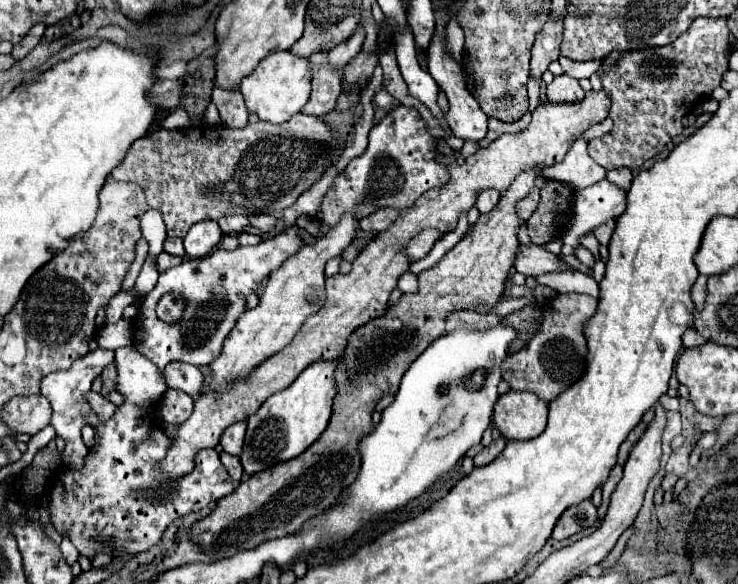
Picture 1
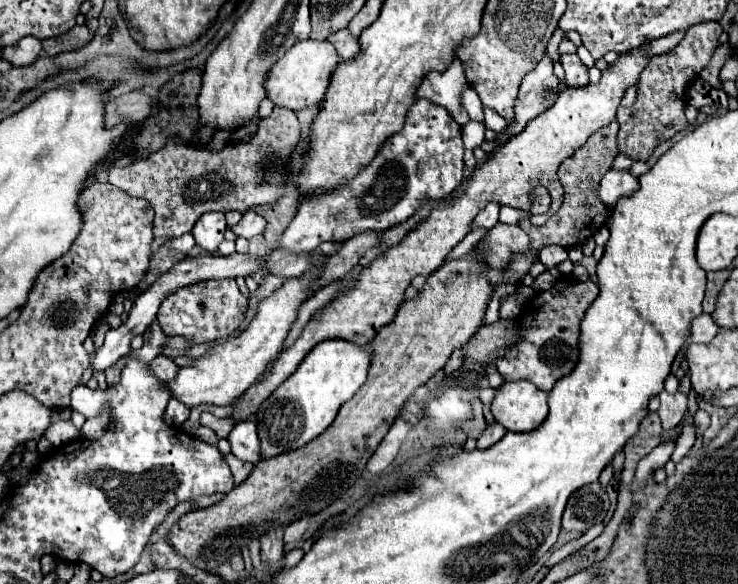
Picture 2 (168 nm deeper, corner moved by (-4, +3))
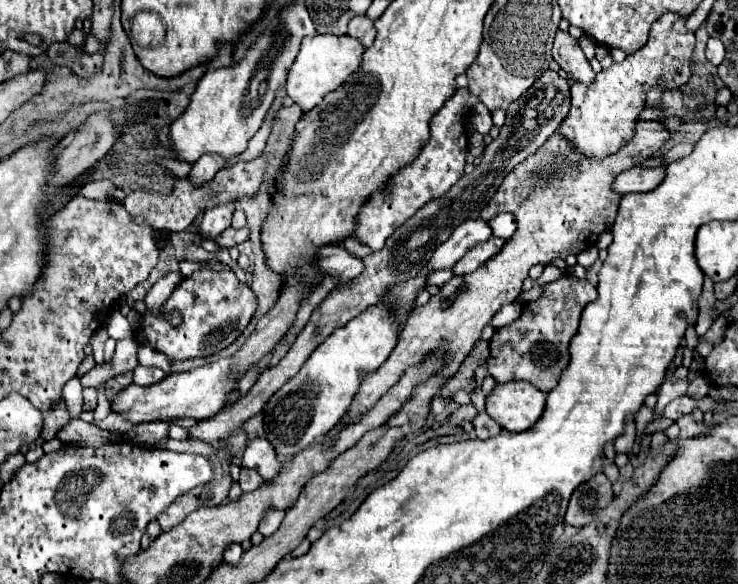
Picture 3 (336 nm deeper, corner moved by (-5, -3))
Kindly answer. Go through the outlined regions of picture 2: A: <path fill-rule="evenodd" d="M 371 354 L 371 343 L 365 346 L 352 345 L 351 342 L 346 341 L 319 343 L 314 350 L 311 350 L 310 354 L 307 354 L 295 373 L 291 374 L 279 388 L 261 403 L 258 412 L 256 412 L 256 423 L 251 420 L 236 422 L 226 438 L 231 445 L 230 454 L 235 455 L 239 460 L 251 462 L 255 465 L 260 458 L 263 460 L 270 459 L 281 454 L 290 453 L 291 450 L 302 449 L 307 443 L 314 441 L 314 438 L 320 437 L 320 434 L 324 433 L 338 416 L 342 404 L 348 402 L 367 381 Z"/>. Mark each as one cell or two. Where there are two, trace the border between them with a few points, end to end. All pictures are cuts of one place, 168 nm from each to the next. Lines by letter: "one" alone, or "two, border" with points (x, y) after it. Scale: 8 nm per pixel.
A: two, border (256, 423), (255, 428), (259, 442), (260, 457)

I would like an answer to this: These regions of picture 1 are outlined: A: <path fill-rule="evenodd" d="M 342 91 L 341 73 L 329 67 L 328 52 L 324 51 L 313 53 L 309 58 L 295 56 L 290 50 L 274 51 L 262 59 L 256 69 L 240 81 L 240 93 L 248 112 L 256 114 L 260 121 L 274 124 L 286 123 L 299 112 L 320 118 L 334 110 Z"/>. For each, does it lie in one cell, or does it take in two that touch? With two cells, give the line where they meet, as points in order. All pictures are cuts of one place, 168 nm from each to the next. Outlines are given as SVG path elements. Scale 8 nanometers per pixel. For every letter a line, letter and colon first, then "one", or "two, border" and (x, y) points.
A: two, border (309, 58), (311, 64), (311, 90), (307, 102), (301, 109), (302, 111)

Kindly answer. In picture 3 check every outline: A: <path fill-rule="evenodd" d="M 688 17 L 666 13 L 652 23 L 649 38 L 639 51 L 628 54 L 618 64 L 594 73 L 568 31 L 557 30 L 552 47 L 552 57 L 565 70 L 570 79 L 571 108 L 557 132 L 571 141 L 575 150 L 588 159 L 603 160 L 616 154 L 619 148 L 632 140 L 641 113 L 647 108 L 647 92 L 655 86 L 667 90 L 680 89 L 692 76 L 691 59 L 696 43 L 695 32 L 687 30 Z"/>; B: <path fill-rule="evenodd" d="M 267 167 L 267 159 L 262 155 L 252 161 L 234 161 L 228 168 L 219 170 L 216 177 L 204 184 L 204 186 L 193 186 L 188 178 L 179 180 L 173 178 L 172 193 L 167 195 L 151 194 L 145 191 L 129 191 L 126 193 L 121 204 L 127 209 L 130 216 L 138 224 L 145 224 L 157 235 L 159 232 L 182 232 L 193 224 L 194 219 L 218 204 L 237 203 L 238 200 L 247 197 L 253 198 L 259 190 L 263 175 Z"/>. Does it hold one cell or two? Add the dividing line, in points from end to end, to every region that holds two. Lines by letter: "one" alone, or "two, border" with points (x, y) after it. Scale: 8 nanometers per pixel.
A: two, border (596, 74), (591, 82), (574, 80), (570, 82)
B: one

